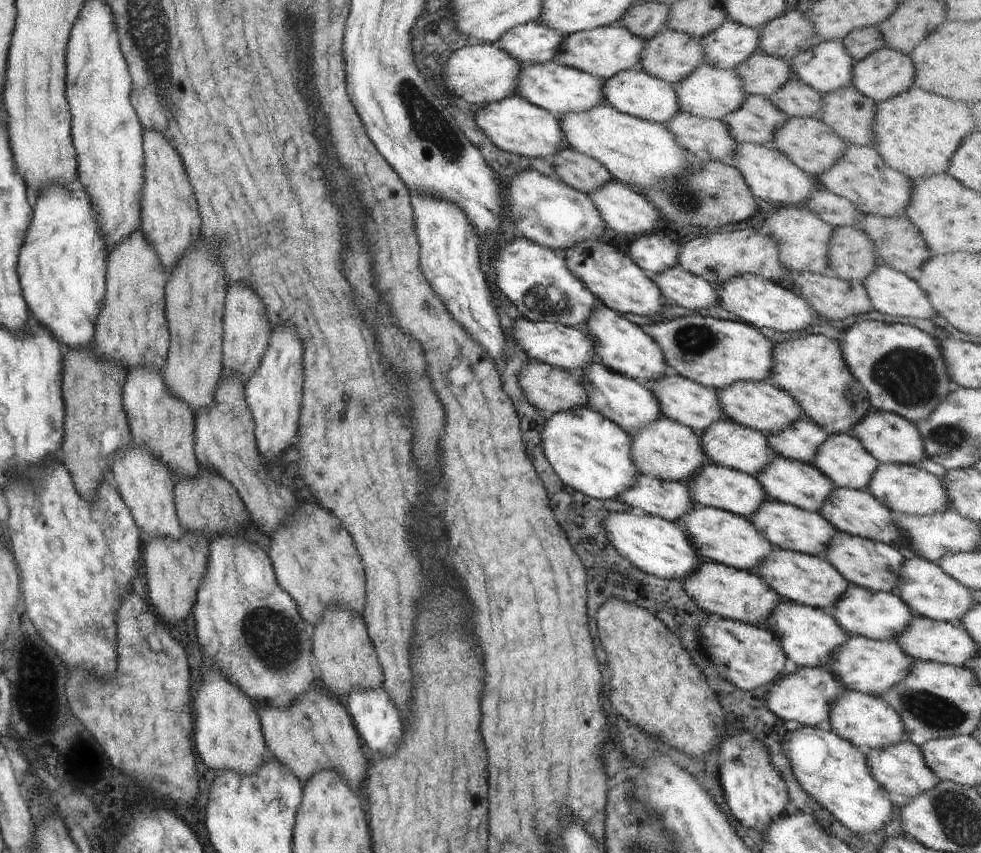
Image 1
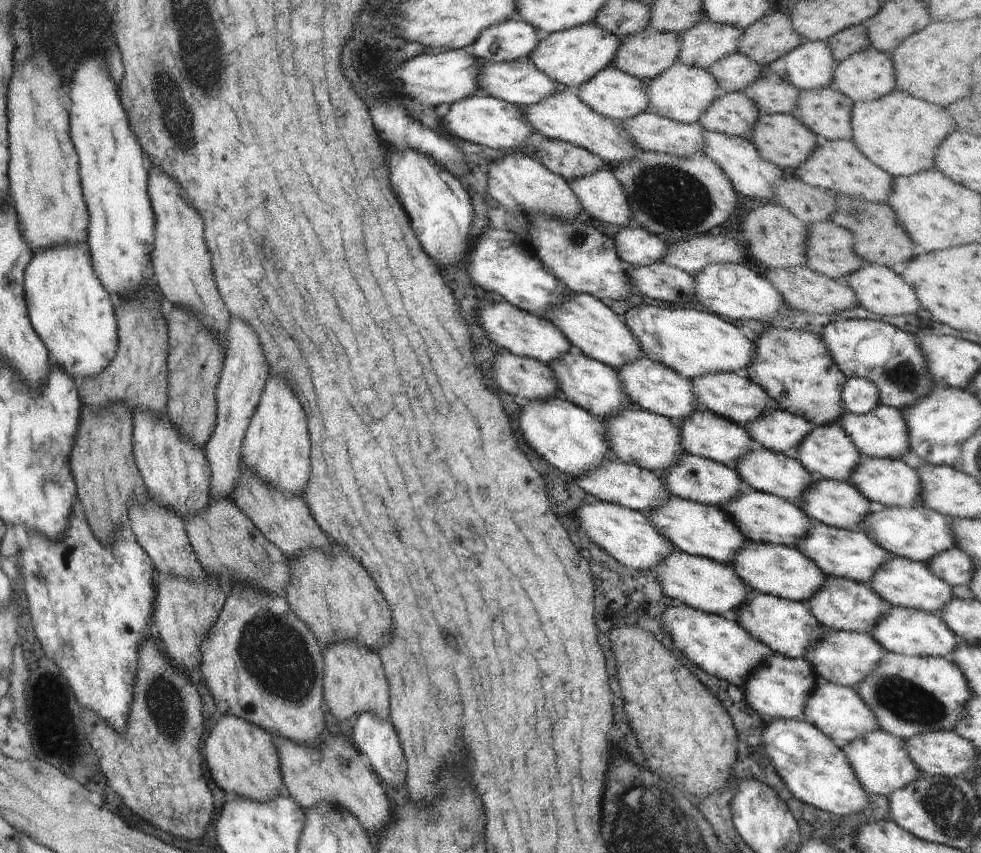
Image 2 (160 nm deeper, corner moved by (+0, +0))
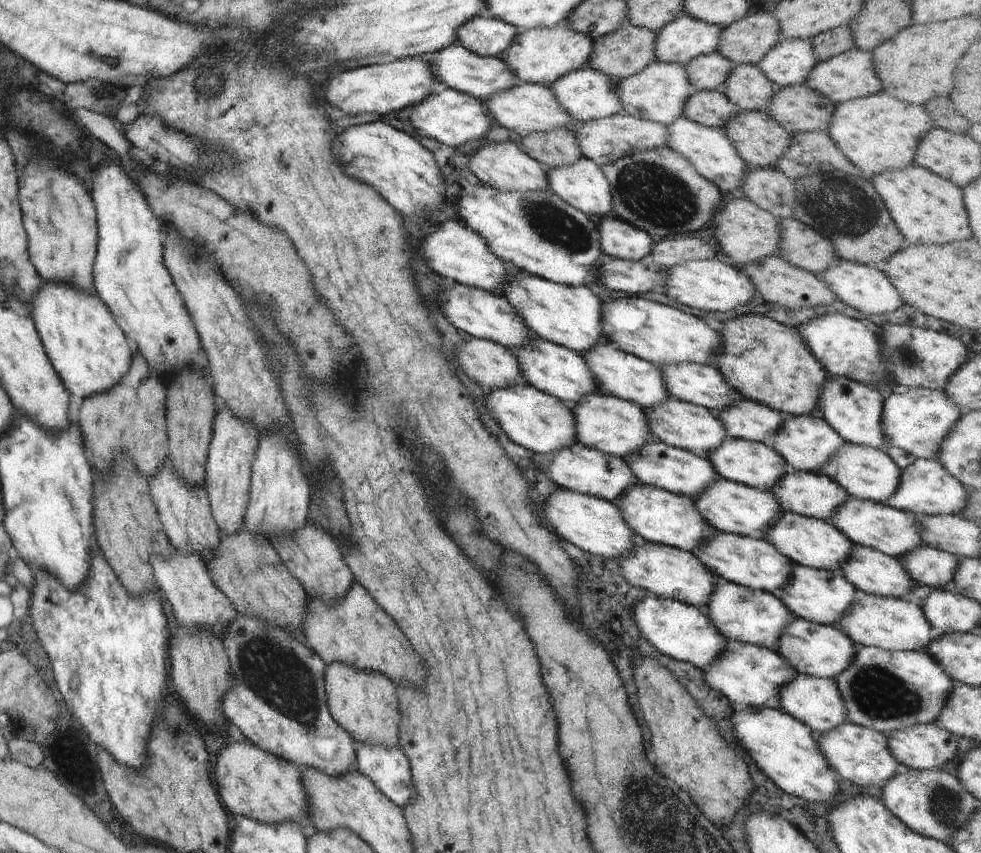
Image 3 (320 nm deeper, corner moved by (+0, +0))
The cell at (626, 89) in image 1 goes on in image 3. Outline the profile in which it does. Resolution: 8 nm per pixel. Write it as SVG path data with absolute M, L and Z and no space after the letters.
M590 66L580 67L560 79L550 83L548 87L557 96L559 105L576 121L601 119L621 112L621 102L617 99L617 80L594 70Z

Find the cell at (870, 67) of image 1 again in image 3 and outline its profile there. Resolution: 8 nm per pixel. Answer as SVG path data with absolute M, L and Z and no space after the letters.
M856 47L816 63L806 77L804 85L827 96L834 104L873 95L881 90L881 80L877 77L871 51L863 51Z

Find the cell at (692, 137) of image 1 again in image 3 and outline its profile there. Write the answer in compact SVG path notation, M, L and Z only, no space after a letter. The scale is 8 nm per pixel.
M618 112L601 119L574 123L573 135L576 137L582 156L593 160L599 167L603 167L615 163L622 157L632 156L638 151L666 147L665 142L669 139L669 129L665 124Z

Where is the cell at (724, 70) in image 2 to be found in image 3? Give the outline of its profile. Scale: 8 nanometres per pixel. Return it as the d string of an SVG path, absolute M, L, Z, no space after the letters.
M714 52L697 56L682 66L694 90L711 91L722 88L734 65L720 53Z

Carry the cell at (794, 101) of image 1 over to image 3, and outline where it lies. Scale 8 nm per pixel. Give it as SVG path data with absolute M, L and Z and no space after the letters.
M741 64L734 65L733 69L728 73L726 81L720 91L726 98L740 111L762 111L765 110L767 104L772 98L773 92L778 90L780 86L774 84L756 65Z

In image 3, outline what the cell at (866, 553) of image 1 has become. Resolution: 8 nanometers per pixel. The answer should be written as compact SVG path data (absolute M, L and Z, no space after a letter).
M782 511L774 519L770 530L765 532L765 538L774 545L792 563L798 563L810 568L822 570L840 570L842 563L848 561L853 554L853 542L843 535L831 522L799 515L798 513Z

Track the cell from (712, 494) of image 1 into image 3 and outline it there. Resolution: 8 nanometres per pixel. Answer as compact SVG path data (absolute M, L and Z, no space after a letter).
M653 439L646 443L641 451L628 455L624 459L631 465L632 472L638 482L690 498L701 495L701 492L705 491L705 488L718 478L718 474L708 459L695 456L686 449L667 445L660 440Z

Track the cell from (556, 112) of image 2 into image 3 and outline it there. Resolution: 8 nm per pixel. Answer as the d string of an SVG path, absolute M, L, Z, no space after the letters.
M516 82L513 87L483 99L483 103L494 124L514 130L518 138L529 132L552 131L562 127L573 132L573 124L578 123L559 105L550 87L543 84Z

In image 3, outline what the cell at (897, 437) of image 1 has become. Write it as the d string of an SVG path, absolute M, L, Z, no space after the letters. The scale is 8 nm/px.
M828 377L821 388L819 416L822 416L846 443L886 450L881 423L884 399L885 395L864 383L846 377Z

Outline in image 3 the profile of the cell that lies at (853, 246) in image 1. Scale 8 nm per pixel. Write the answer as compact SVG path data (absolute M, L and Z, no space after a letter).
M794 217L780 220L781 247L777 254L794 267L800 267L817 276L825 268L837 263L837 256L831 240L817 233Z

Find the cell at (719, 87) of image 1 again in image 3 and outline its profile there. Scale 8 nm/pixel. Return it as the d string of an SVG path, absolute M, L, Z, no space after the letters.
M651 60L640 72L626 78L617 79L617 99L621 102L621 112L660 124L670 124L683 115L685 100L696 90L689 83L685 68L678 63Z

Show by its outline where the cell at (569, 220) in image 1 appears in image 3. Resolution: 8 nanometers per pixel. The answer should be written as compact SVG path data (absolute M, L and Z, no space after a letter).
M505 140L495 144L480 145L468 159L468 170L483 182L502 192L549 190L545 167L530 158L514 141Z

